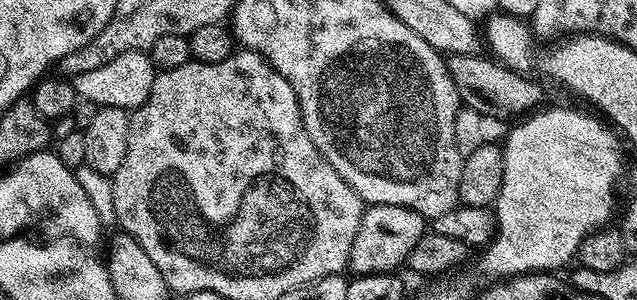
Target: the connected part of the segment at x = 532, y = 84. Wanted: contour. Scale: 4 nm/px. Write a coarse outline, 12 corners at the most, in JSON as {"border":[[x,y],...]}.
{"border":[[472,52],[445,57],[467,108],[510,122],[543,103],[529,75]]}

